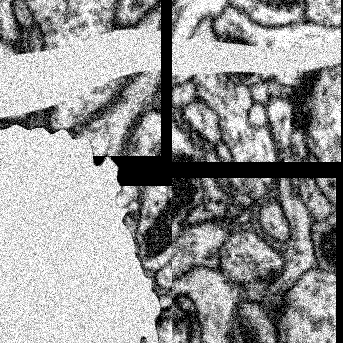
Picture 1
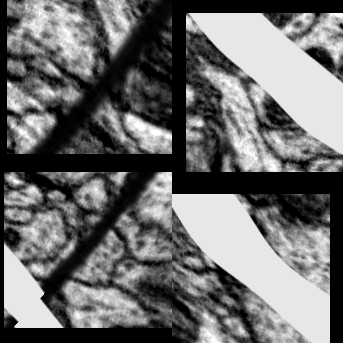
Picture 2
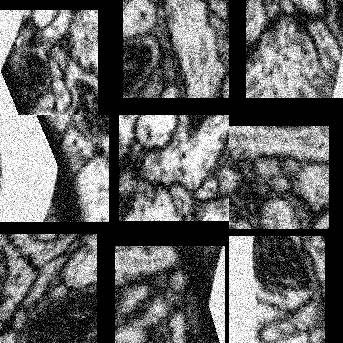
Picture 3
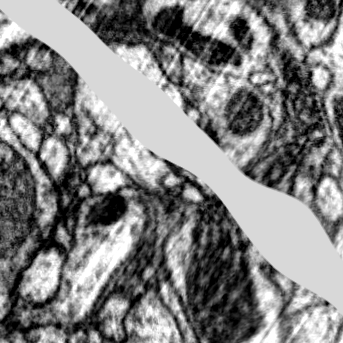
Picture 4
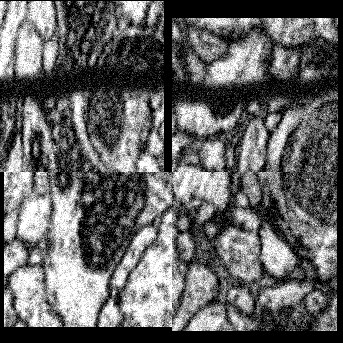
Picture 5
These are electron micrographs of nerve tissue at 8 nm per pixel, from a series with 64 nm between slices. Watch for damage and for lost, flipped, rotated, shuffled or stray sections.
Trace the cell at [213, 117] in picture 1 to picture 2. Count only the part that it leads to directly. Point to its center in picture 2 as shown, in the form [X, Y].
[323, 166]

